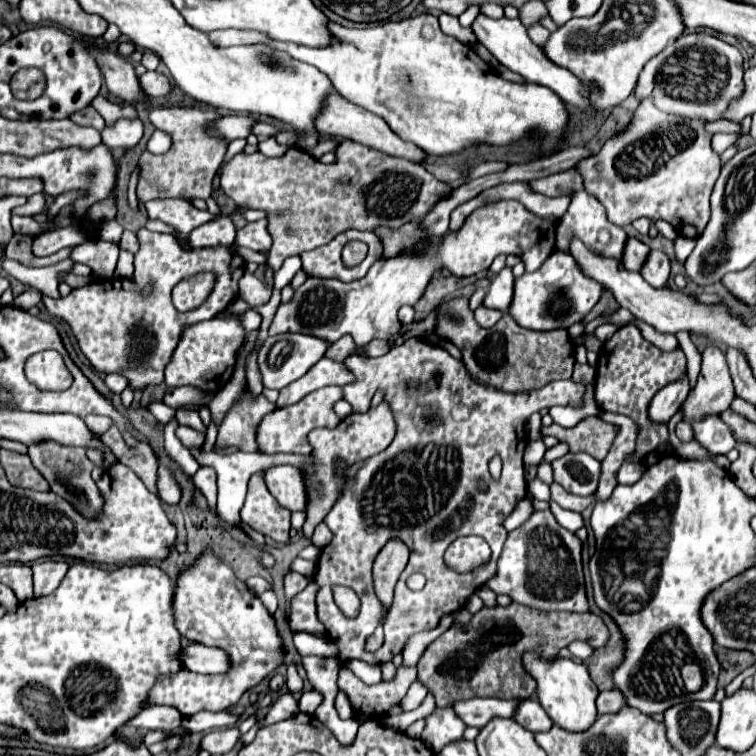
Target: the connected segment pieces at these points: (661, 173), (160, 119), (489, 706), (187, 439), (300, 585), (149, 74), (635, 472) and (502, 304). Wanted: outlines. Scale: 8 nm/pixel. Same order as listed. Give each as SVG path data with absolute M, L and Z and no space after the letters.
M650 97L644 99L634 111L632 121L622 131L610 137L610 141L606 141L596 155L578 163L578 169L584 177L586 193L594 195L606 207L608 221L618 227L626 227L640 217L648 217L652 221L664 219L678 231L678 235L698 239L710 221L708 197L720 173L720 157L714 155L710 145L712 133L704 131L704 125L706 121L700 119L684 119L674 117L672 113L662 113L652 105Z
M164 107L150 111L150 123L172 137L172 147L162 153L154 155L144 151L138 159L138 187L136 197L138 201L150 201L154 197L202 197L208 199L212 193L212 179L224 161L228 143L226 139L218 139L208 135L208 125L222 115L218 111L202 111L198 107Z
M468 699L456 701L452 709L468 727L484 727L492 717L514 717L518 701L520 699Z
M178 427L176 437L182 441L184 447L202 447L202 443L204 443L204 435L190 427Z
M286 573L286 577L284 577L284 595L286 595L284 619L286 621L290 619L290 601L292 601L292 597L298 595L306 585L308 585L308 581L306 581L304 575L300 575L300 573Z
M146 71L144 75L138 77L142 93L146 97L164 97L170 93L170 83L164 75L160 75L158 71Z
M622 463L622 469L618 469L618 483L636 483L644 473L642 463Z
M504 267L498 275L494 275L490 289L482 301L484 307L488 309L498 309L504 311L508 309L510 301L512 301L512 289L514 289L514 275L510 267Z

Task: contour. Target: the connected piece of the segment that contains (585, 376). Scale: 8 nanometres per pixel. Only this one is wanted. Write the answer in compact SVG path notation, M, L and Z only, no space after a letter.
M576 363L574 365L574 375L572 375L572 379L576 381L576 383L594 383L594 379L596 379L596 369L594 367L590 367L590 365L580 365L580 363Z

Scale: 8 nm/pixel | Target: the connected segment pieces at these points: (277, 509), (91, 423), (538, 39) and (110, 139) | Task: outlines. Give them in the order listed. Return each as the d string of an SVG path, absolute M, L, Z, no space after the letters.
M254 475L248 483L246 503L242 507L242 521L254 531L274 539L276 543L288 543L290 535L290 511L280 507L278 501L264 489L262 475Z
M88 415L88 417L84 419L84 423L88 425L88 429L104 433L104 431L108 431L108 429L110 429L112 419L110 419L110 417L104 417L104 415Z
M530 25L528 27L528 35L530 35L530 39L536 43L536 45L544 45L546 43L546 39L548 39L548 35L550 35L550 31L548 29L544 29L542 25Z
M120 117L114 125L106 125L100 133L102 133L102 143L108 145L110 149L134 147L142 137L142 123L140 119Z

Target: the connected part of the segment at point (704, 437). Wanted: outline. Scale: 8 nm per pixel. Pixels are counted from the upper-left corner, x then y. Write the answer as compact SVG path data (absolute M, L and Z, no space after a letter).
M708 415L702 421L694 421L692 431L694 441L698 441L710 455L726 455L736 447L736 439L720 415Z

